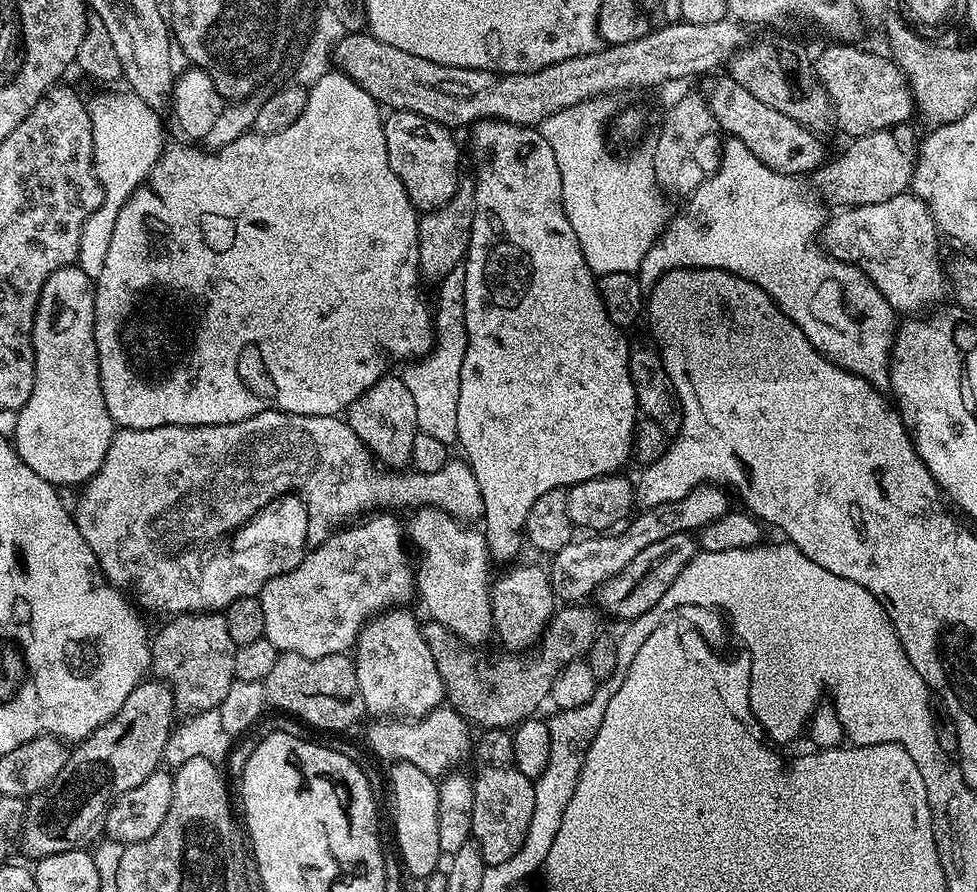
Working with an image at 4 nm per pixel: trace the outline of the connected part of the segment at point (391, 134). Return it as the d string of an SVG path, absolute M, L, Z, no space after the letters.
M392 110L383 121L390 170L398 174L398 182L402 182L417 213L433 212L446 206L454 198L462 175L460 152L452 141L453 133L417 112Z

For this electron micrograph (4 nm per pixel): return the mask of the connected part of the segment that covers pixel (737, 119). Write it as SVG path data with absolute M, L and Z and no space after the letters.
M720 75L715 77L717 80L706 95L706 103L721 133L728 132L724 134L741 140L757 158L770 166L770 170L781 172L783 176L800 178L803 177L803 172L811 174L825 163L824 144L817 133L786 118L786 114L778 114L778 110L770 110L766 102L758 102L758 98L754 98L754 94L750 94L746 86L733 80L731 75Z

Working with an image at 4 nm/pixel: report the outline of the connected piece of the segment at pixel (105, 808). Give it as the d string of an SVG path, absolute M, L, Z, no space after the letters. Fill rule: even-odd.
M145 678L132 691L130 698L122 704L122 710L113 720L107 720L106 738L110 738L108 748L116 748L116 764L114 764L114 782L98 796L90 800L90 804L78 814L78 818L70 824L68 834L64 836L50 836L42 824L32 824L32 815L25 811L24 829L18 837L18 848L26 855L32 856L33 861L40 860L50 854L62 854L75 848L84 850L95 845L104 832L106 814L110 810L113 800L119 798L126 790L134 790L138 782L146 782L150 774L154 774L164 760L164 747L167 744L174 722L172 716L176 712L176 703L172 697L172 689L156 678ZM89 844L89 845L88 845Z

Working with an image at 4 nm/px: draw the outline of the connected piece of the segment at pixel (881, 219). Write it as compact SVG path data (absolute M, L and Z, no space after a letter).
M905 194L890 198L890 202L874 202L866 206L858 206L857 208L846 208L835 213L836 217L829 219L822 229L822 247L833 260L841 260L847 264L855 264L857 268L861 268L870 278L870 282L882 293L883 296L890 302L892 311L897 314L916 314L923 304L936 304L943 298L944 292L946 296L946 264L942 259L940 261L940 236L938 225L935 218L931 214L931 210L919 199L916 195Z

